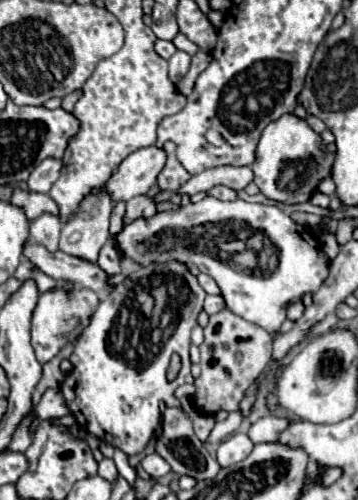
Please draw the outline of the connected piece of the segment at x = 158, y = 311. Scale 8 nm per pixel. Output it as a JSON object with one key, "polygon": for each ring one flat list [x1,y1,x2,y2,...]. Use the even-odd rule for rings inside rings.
{"polygon":[[169,261,165,265,149,265,137,269,121,285,117,285,105,301,99,303,99,309,91,317,89,327,83,331,69,357,73,369,59,385,65,397,65,405,79,427,95,435,99,441,117,445,127,455,137,455,147,447,149,439,155,435,161,423,159,403,167,401,167,405,179,405,179,401,173,397,173,391,183,383,193,383,193,375,189,371,189,335,197,323,199,311,203,309,203,299,205,291,199,287,189,269,183,263],[173,353,181,357,183,367,179,375,169,381,165,371]]}

